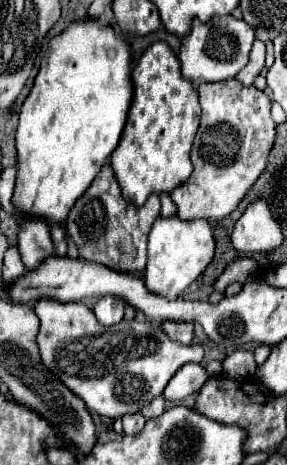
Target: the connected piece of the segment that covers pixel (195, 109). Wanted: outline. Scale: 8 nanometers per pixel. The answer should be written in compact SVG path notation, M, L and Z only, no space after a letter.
M165 42L149 46L131 72L133 104L117 150L111 154L111 168L121 186L121 196L137 208L149 194L171 194L187 182L193 172L189 152L199 126L201 106L197 90L181 76L179 58Z

